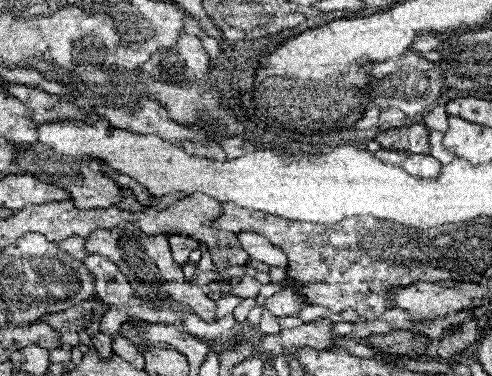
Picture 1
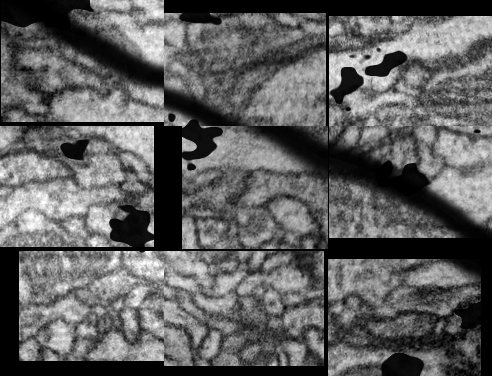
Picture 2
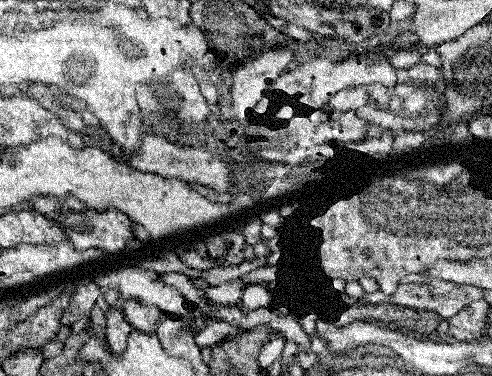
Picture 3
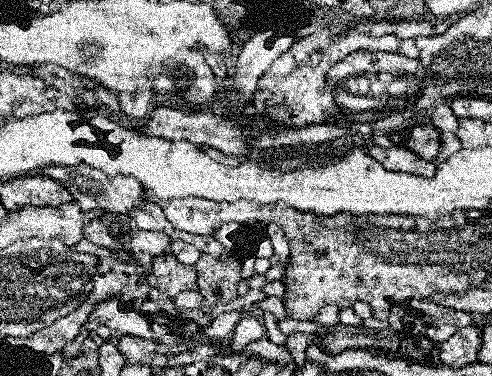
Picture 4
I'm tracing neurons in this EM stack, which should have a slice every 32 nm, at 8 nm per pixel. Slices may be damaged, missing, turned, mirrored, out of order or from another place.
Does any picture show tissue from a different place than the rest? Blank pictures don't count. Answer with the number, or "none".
none

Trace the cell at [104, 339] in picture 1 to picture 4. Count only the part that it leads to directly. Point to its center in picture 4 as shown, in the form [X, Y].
[112, 362]

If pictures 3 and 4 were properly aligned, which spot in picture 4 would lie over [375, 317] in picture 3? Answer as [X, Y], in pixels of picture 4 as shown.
[366, 344]

